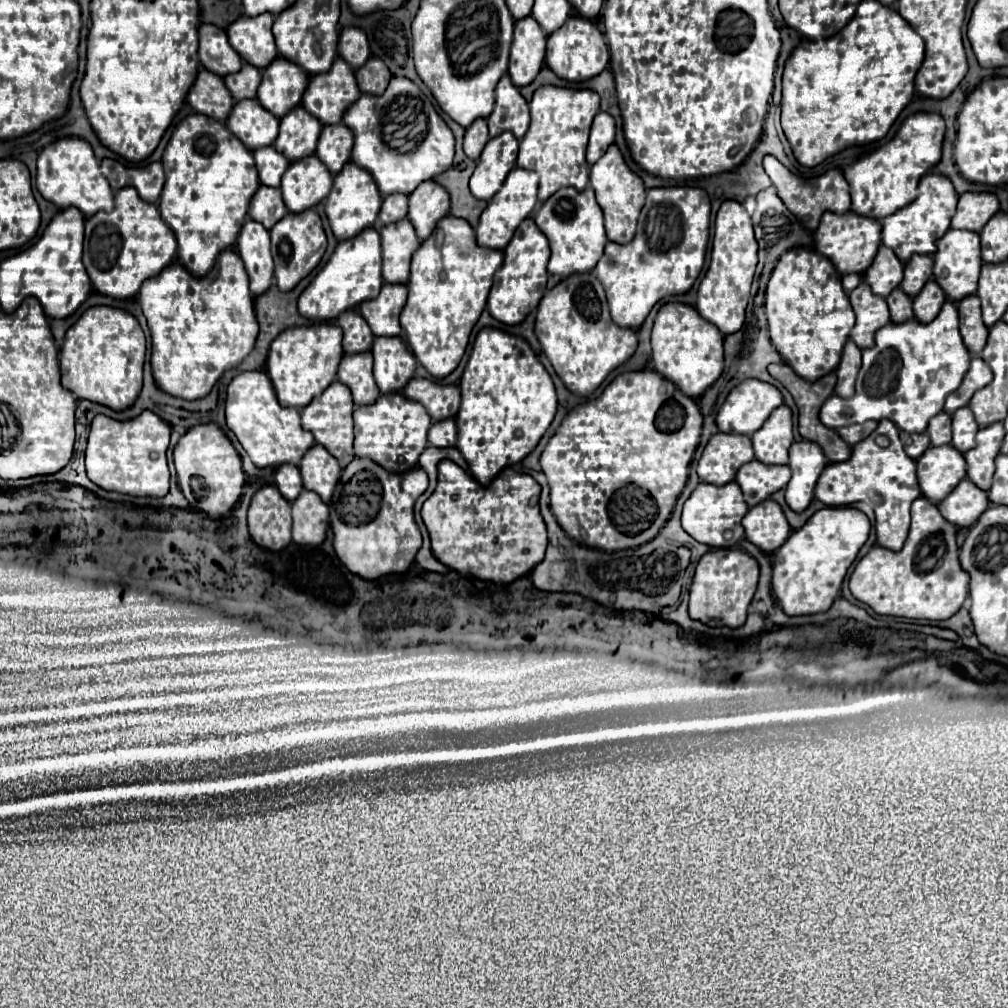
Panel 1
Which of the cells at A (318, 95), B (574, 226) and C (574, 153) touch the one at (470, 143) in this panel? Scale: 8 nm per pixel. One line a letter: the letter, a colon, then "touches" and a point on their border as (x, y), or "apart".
A: apart
B: apart
C: apart

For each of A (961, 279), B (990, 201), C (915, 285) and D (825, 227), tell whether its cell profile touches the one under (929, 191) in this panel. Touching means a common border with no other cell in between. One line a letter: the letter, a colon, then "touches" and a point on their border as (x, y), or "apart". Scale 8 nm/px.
A: touches (938, 240)
B: touches (955, 211)
C: touches (918, 253)
D: touches (881, 231)

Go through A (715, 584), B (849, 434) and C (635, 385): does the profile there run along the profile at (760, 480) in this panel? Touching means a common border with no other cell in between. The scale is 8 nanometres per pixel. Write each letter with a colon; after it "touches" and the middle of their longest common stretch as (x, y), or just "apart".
A: apart
B: apart
C: apart

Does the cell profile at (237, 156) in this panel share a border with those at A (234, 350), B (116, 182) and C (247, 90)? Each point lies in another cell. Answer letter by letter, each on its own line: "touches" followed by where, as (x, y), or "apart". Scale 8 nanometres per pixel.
A: touches (211, 267)
B: touches (163, 183)
C: apart

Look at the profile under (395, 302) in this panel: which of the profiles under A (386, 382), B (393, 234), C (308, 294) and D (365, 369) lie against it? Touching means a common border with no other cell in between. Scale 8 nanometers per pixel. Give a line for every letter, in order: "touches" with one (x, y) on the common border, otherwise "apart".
A: touches (388, 335)
B: touches (394, 282)
C: touches (371, 298)
D: apart

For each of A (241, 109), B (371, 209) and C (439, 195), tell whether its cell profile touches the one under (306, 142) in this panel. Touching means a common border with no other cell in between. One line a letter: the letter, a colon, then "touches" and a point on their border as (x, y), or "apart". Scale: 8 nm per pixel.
A: touches (278, 132)
B: apart
C: apart

